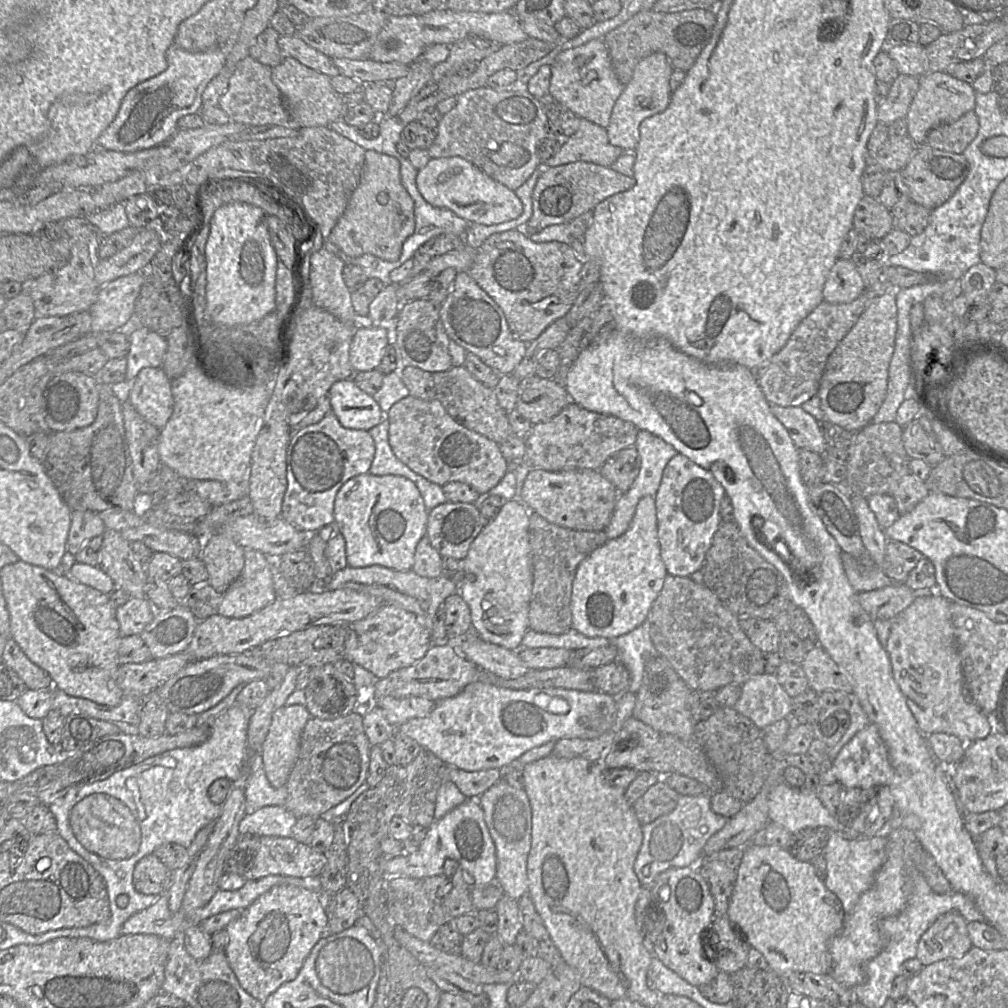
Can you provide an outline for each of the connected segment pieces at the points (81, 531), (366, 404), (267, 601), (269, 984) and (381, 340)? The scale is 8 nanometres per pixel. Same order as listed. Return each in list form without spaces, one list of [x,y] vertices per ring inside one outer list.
[[[89,510],[72,511],[67,551],[76,555],[88,541],[102,536],[106,529],[98,513]]]
[[[353,378],[336,381],[327,395],[331,410],[345,428],[368,431],[384,419],[373,396],[363,392]]]
[[[245,549],[244,569],[223,594],[218,614],[243,618],[272,604],[276,599],[273,565],[274,560],[262,552]]]
[[[279,885],[259,896],[241,915],[225,927],[228,944],[225,955],[241,987],[252,997],[264,1002],[283,983],[294,980],[305,959],[322,936],[332,933],[328,930],[323,894],[294,885]]]
[[[358,325],[349,354],[354,372],[377,369],[383,349],[390,342],[392,342],[392,326]]]

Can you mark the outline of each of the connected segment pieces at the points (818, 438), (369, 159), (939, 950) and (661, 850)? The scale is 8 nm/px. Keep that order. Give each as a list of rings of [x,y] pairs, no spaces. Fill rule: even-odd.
[[[769,405],[774,416],[788,431],[797,449],[806,449],[819,455],[825,454],[825,439],[821,424],[813,416],[801,406]]]
[[[374,150],[366,151],[360,182],[328,240],[350,257],[371,254],[382,260],[395,262],[401,255],[403,243],[414,233],[414,229],[414,201],[401,183],[399,160]]]
[[[957,911],[942,914],[919,939],[916,958],[927,966],[947,958],[964,956],[973,946],[967,924]]]
[[[680,795],[677,806],[671,813],[642,825],[643,841],[634,863],[634,871],[642,887],[651,887],[656,877],[670,868],[697,864],[709,838],[728,821],[728,818],[712,811],[710,795]]]

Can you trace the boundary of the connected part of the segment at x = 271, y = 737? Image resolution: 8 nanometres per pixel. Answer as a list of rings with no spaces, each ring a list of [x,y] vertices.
[[[284,705],[273,713],[261,748],[266,778],[273,787],[286,784],[297,759],[302,731],[310,717],[304,705]]]

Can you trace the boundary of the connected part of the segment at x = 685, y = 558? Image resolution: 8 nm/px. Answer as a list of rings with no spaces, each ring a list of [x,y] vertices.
[[[676,453],[668,462],[654,496],[660,554],[668,574],[680,577],[697,576],[713,535],[722,522],[720,505],[724,497],[725,491],[711,471],[680,453]]]

